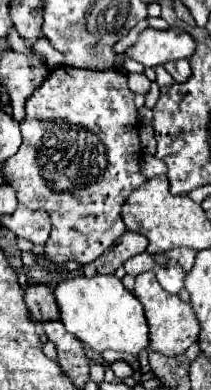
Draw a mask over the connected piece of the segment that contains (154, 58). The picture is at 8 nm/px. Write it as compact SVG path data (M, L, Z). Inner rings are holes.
M171 26L169 30L145 28L135 46L127 50L131 58L141 62L143 66L161 66L169 60L191 58L195 52L195 40L185 30Z

